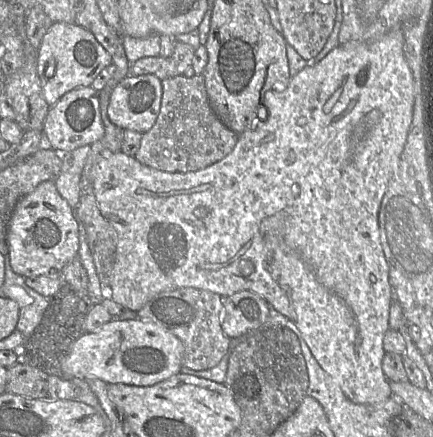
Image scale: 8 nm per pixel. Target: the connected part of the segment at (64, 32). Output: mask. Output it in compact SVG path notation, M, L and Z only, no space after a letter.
M52 23L37 50L37 73L45 101L51 107L67 92L91 86L98 74L111 64L110 54L89 30L77 24Z

